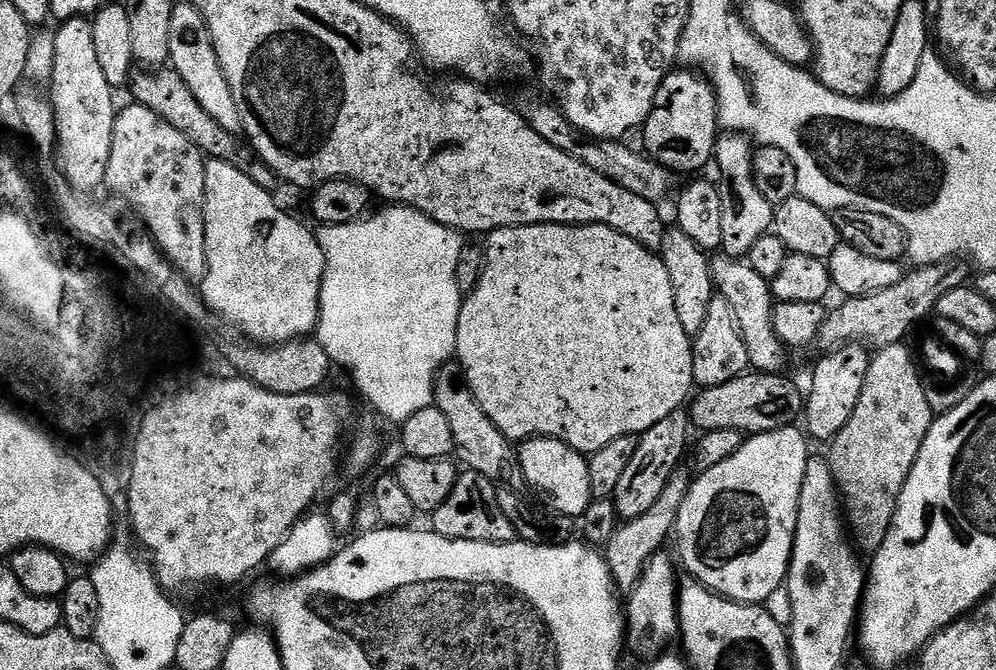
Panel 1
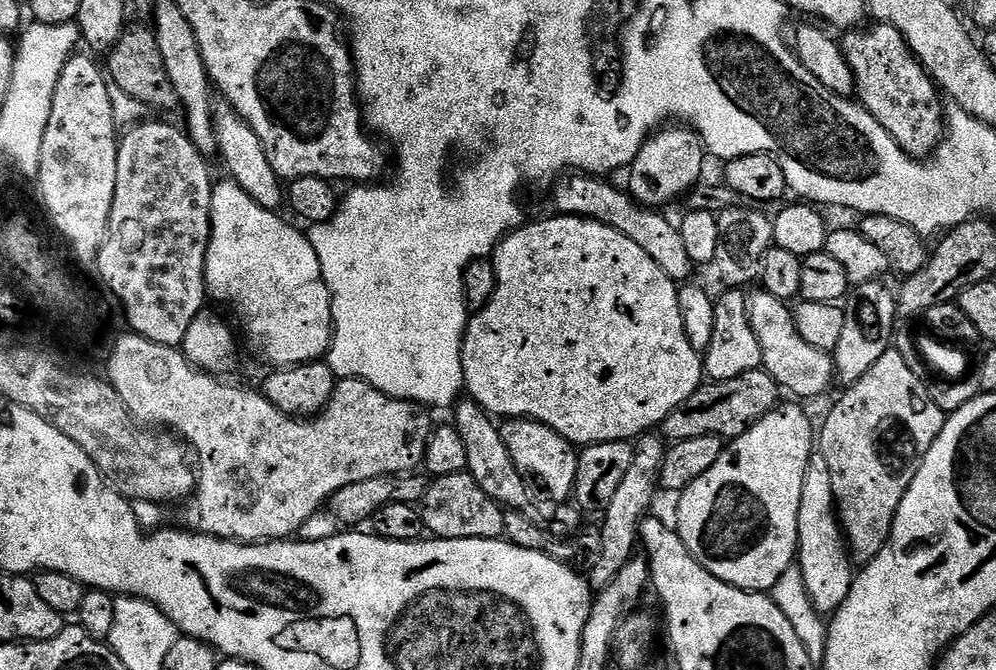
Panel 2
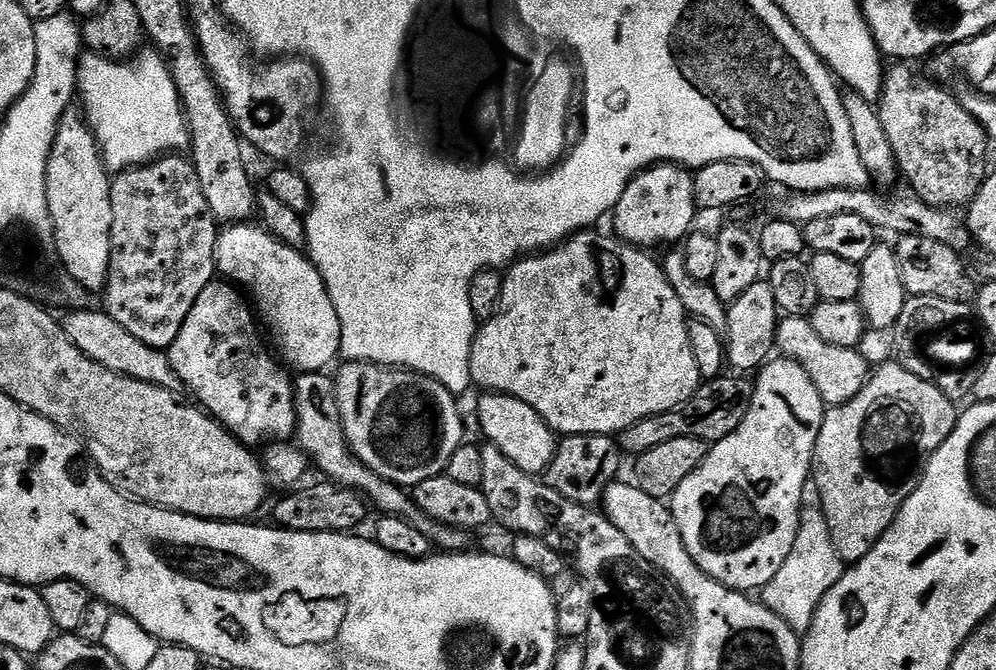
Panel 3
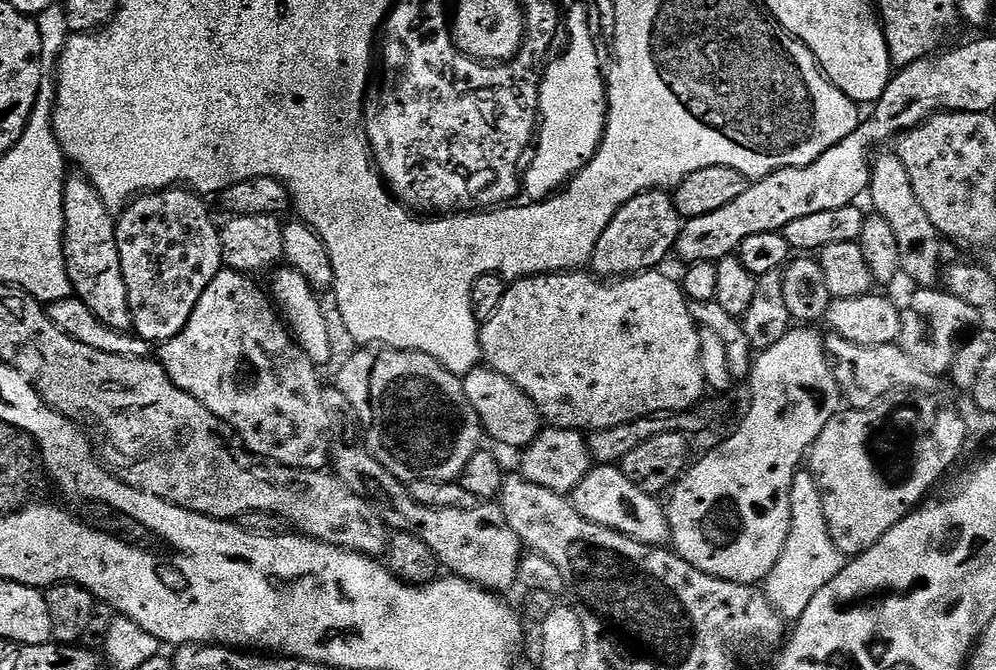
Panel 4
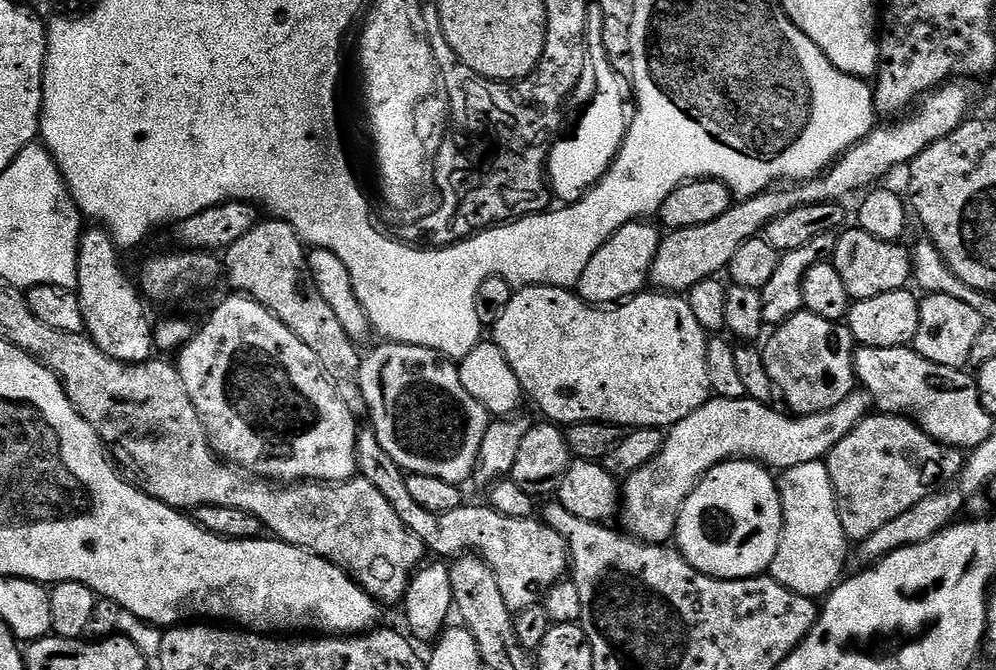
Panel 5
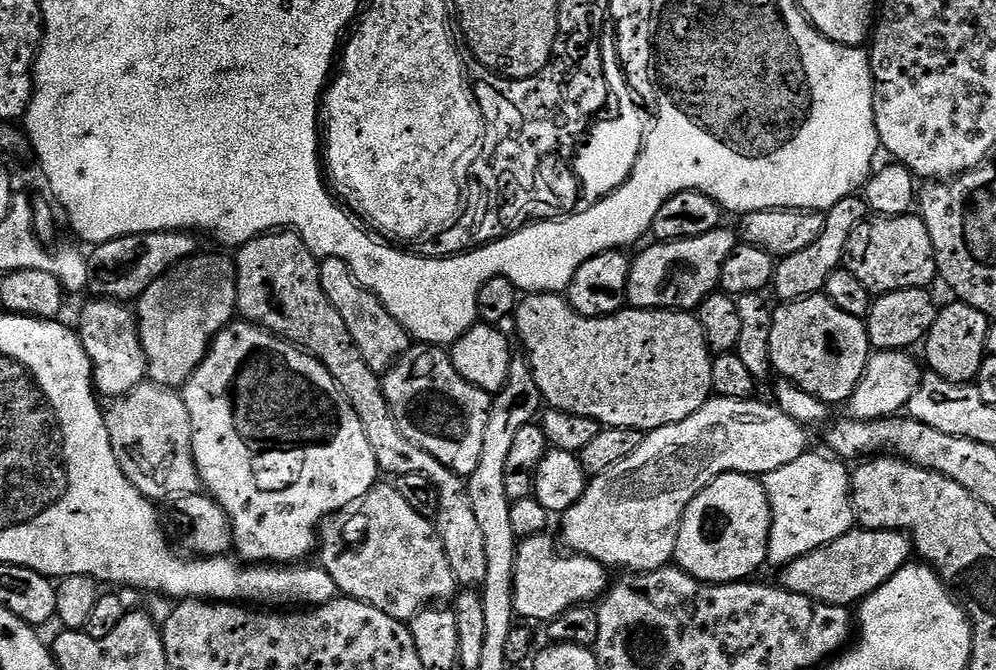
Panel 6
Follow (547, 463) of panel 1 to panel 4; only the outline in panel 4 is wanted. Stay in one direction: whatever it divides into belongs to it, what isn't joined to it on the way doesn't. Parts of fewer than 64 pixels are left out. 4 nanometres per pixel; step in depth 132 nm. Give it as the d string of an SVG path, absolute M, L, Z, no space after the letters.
M477 366L463 377L466 398L470 406L480 419L480 427L485 433L488 432L500 444L505 444L508 448L523 450L542 430L542 417L537 412L534 402L510 378L498 374L487 366Z

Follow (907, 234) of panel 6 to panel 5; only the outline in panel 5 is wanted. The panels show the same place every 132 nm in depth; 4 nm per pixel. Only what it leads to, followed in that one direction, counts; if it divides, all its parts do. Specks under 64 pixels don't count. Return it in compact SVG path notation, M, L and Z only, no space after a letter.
M859 227L850 228L837 235L836 249L832 252L830 262L838 270L842 282L846 282L846 290L853 301L874 298L878 294L898 290L913 279L912 254L907 247L903 248L903 243L879 240L861 232Z

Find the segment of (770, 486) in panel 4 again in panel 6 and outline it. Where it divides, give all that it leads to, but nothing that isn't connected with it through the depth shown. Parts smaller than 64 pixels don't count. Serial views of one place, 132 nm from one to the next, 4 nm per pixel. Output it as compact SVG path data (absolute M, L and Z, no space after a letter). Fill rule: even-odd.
M823 294L789 300L779 307L772 313L770 330L773 369L823 404L843 405L866 370L870 355L867 323L838 310ZM741 472L722 474L714 478L686 506L680 523L680 533L676 543L675 563L683 572L689 572L695 580L705 580L708 584L734 584L747 581L760 567L765 567L768 558L770 538L770 502L766 498L763 483L755 476Z

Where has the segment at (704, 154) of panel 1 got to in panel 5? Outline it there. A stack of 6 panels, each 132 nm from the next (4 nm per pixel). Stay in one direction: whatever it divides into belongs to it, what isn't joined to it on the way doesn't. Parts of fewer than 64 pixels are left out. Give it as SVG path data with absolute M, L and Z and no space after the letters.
M643 219L622 226L600 247L598 254L586 262L586 270L582 270L582 278L575 286L575 291L585 302L593 306L615 306L649 287L654 254L658 254L662 239L661 229L653 224Z

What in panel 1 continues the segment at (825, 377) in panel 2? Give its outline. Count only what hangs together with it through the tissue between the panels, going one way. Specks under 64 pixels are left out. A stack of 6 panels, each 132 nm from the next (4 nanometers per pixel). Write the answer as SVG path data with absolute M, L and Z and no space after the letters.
M723 254L717 255L712 260L712 280L716 283L716 291L730 304L734 310L734 318L740 327L742 342L746 342L746 354L749 365L757 372L783 373L784 363L787 362L789 353L784 343L772 332L772 309L774 301L770 282L757 274L747 259L733 258Z

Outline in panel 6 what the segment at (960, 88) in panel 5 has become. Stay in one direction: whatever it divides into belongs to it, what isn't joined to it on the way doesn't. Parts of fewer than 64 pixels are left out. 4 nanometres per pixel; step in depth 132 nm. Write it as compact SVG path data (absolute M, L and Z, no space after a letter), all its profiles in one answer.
M727 226L715 228L710 234L685 240L665 240L652 242L645 252L640 252L632 260L632 269L628 279L628 304L634 308L667 308L669 310L696 310L705 298L717 291L722 278L722 266L726 258L736 249L738 236Z

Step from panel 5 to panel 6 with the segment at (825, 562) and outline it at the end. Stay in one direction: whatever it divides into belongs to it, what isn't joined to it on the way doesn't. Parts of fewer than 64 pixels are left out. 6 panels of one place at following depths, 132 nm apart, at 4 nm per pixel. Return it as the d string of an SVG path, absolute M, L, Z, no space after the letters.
M809 450L802 458L794 458L794 462L786 462L786 466L778 466L778 470L770 470L762 477L772 515L769 565L783 566L794 562L794 558L802 558L802 554L810 554L834 542L834 538L842 538L842 534L853 531L856 515L852 513L849 469L824 456Z

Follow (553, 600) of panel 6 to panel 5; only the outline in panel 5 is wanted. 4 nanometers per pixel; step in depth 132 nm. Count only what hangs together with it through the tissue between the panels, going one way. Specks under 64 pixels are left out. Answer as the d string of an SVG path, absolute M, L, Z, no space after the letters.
M361 435L358 440L358 468L363 479L368 480L392 503L398 518L424 543L425 549L436 558L455 558L477 552L481 560L485 560L494 574L494 582L498 582L498 590L502 590L502 598L506 598L506 606L513 614L526 610L537 603L542 590L553 588L570 568L567 543L548 524L540 518L506 518L506 514L498 514L490 506L484 508L467 508L461 506L449 512L427 512L410 498L410 490L406 490L405 473L382 450L378 438L374 435Z

